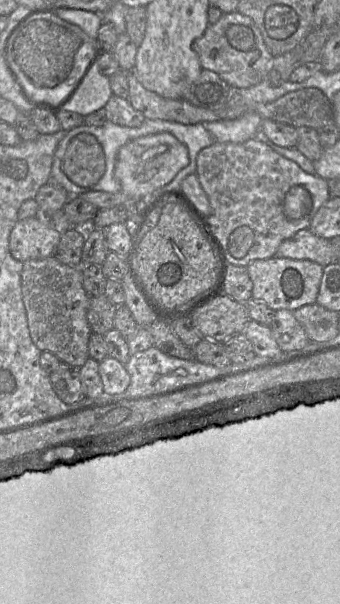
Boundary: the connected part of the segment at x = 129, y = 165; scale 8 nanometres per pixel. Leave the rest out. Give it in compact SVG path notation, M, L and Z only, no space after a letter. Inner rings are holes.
M170 133L150 134L130 140L116 157L114 175L120 191L131 199L141 199L168 184L188 164L188 150Z

